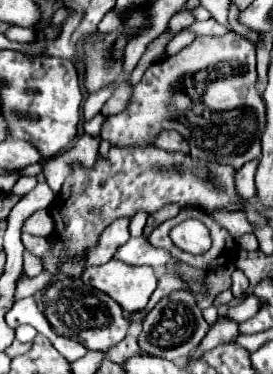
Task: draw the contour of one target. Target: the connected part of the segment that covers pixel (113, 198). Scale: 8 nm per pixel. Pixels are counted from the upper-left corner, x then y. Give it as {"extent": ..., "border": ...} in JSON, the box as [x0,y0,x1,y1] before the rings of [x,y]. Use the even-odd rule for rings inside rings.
{"extent":[21,146,248,276],"border":[[[156,146],[148,148],[110,148],[108,158],[98,158],[92,170],[74,166],[74,176],[68,176],[60,194],[50,204],[50,214],[56,222],[60,236],[58,246],[50,252],[48,240],[28,233],[22,233],[21,241],[34,256],[44,260],[48,272],[64,272],[80,276],[84,270],[82,256],[90,246],[98,242],[102,230],[116,218],[134,216],[138,210],[148,214],[156,212],[164,204],[178,204],[182,208],[202,208],[212,212],[218,208],[240,212],[248,200],[242,200],[234,190],[236,170],[230,166],[192,160],[182,152],[166,152]]]}

